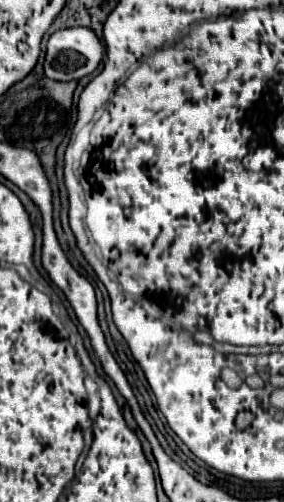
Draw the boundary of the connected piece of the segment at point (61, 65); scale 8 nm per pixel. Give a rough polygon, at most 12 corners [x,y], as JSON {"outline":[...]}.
{"outline":[[87,27],[55,31],[45,47],[43,73],[79,81],[105,57]]}

